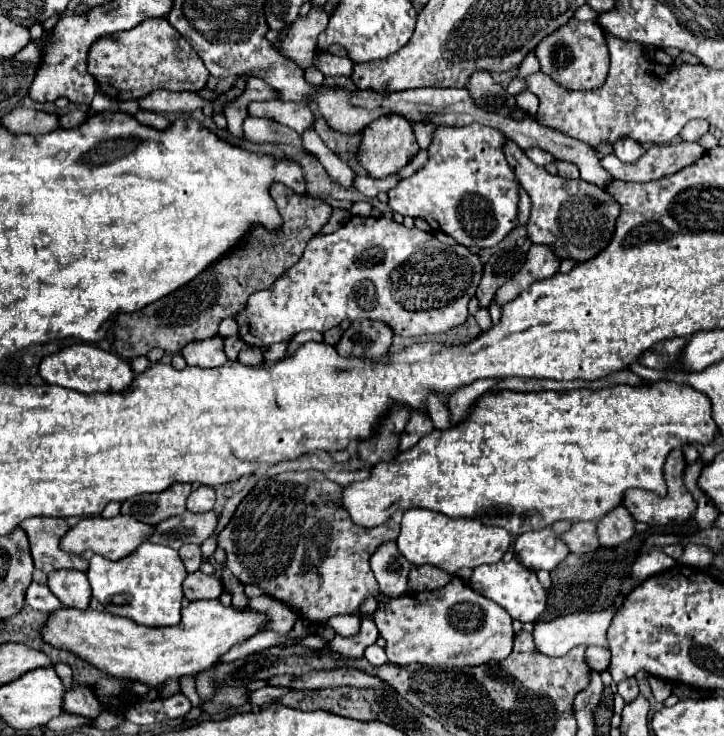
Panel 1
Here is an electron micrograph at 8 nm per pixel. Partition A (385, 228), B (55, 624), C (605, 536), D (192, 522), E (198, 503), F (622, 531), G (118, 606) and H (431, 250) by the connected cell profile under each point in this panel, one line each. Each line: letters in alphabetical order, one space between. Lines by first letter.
A H
B
C F
D
E
G

